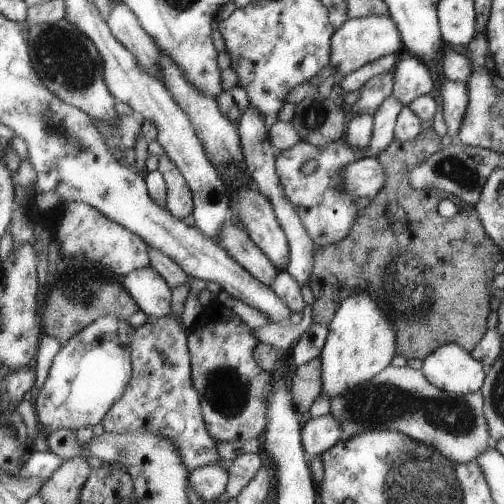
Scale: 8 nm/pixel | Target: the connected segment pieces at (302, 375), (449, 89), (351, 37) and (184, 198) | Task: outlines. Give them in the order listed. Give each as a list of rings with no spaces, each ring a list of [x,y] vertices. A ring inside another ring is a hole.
[[[317,357],[298,366],[293,371],[292,383],[296,407],[309,413],[311,406],[323,392],[323,360]]]
[[[446,78],[440,96],[443,97],[442,112],[444,113],[444,121],[446,121],[447,134],[456,141],[470,101],[465,80]]]
[[[369,15],[349,19],[331,39],[331,64],[337,69],[333,75],[340,80],[368,62],[396,54],[402,46],[404,45],[401,31],[390,15]]]
[[[165,153],[159,158],[157,169],[167,185],[167,209],[176,219],[183,220],[194,214],[194,194],[189,183],[183,178],[179,167]]]

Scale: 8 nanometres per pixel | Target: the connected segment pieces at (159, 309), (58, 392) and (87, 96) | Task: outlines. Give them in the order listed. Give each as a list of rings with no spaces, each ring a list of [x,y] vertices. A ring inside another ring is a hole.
[[[152,266],[137,269],[121,280],[148,317],[156,319],[170,314],[170,286]]]
[[[107,315],[82,330],[75,338],[62,345],[55,356],[49,377],[44,386],[35,393],[35,407],[41,427],[50,433],[58,430],[78,431],[86,426],[98,427],[107,418],[110,410],[124,398],[133,374],[131,339],[137,329],[128,319],[117,315]]]
[[[67,19],[55,24],[34,25],[32,28],[32,57],[46,86],[67,104],[88,112],[95,121],[112,129],[120,129],[120,101],[110,89],[106,62],[99,47]]]

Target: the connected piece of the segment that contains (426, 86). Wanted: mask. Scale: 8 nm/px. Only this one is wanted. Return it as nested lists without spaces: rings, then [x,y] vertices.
[[[402,56],[394,66],[393,94],[404,105],[426,94],[433,94],[434,76],[431,68],[418,56]]]

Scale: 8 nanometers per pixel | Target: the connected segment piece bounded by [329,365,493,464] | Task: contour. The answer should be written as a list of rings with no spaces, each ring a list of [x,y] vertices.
[[[389,365],[375,377],[348,387],[330,399],[330,415],[338,422],[343,440],[369,431],[396,430],[432,445],[454,464],[468,463],[492,444],[479,391],[464,395],[435,387],[418,369]]]

